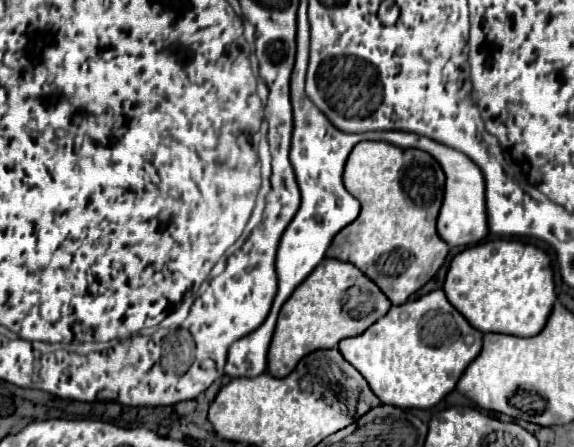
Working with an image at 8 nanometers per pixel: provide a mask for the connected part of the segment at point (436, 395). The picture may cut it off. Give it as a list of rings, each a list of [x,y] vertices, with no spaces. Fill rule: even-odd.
[[[437,289],[415,301],[391,307],[389,313],[371,325],[365,333],[343,339],[339,343],[339,351],[367,379],[369,387],[381,399],[381,403],[401,409],[429,409],[455,389],[461,373],[479,355],[481,339],[483,333],[467,323],[467,319],[447,301],[443,289]],[[427,311],[453,311],[453,317],[457,319],[457,337],[453,343],[423,343],[419,321]],[[469,335],[473,341],[467,341]]]

